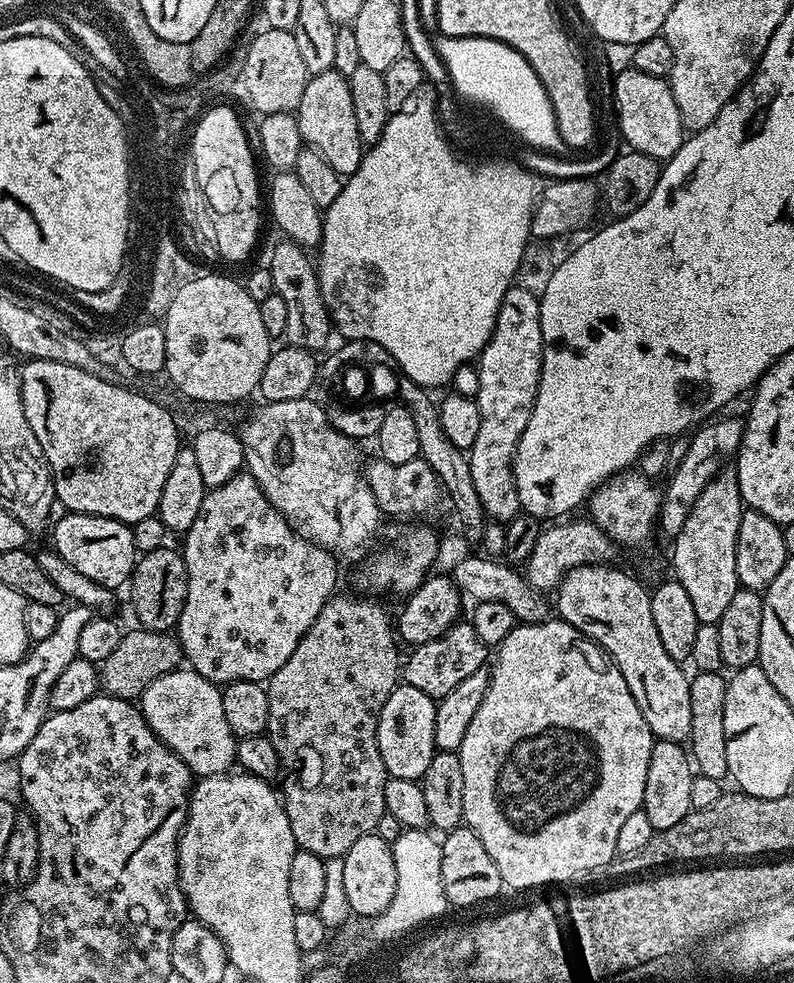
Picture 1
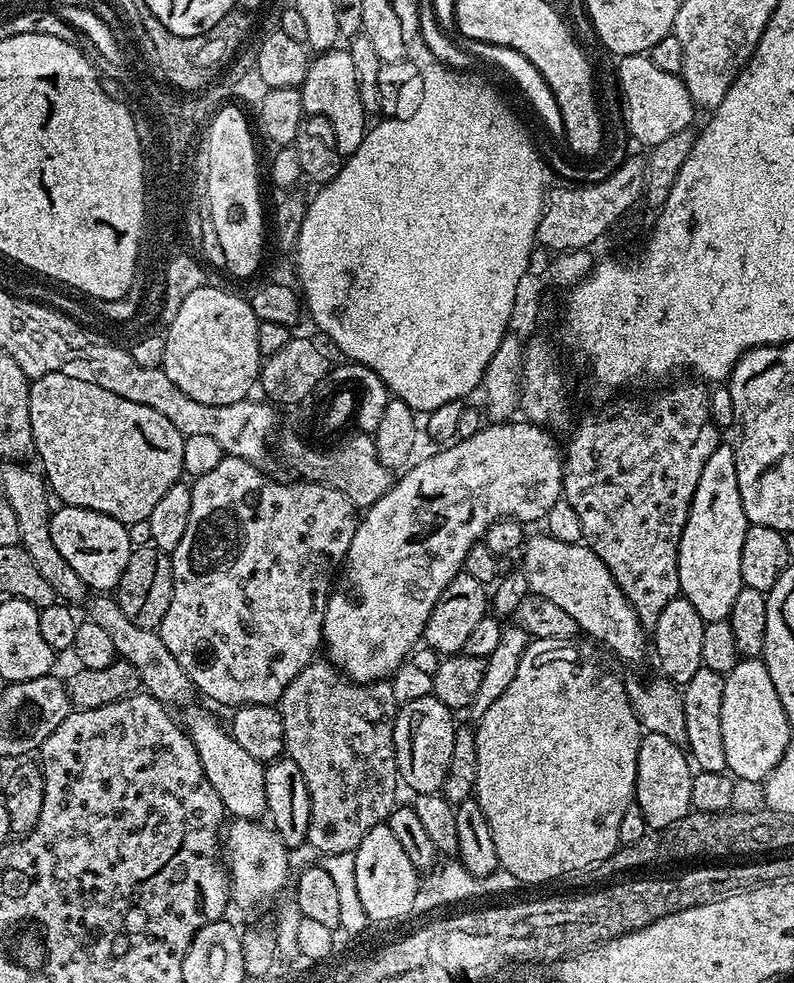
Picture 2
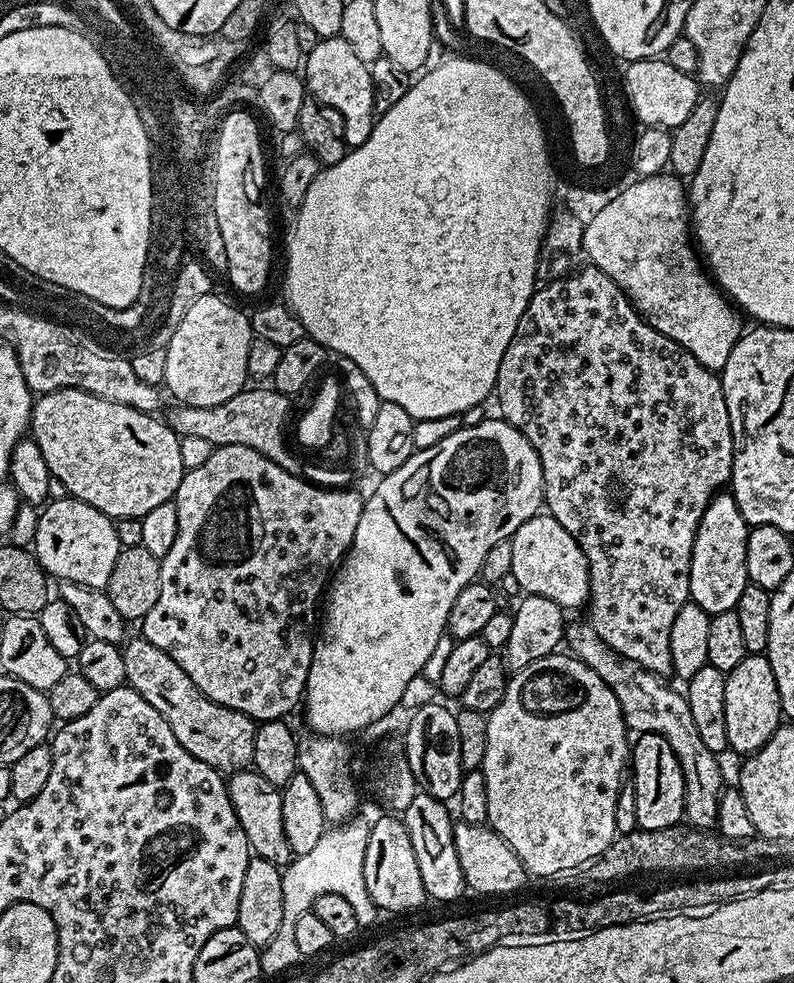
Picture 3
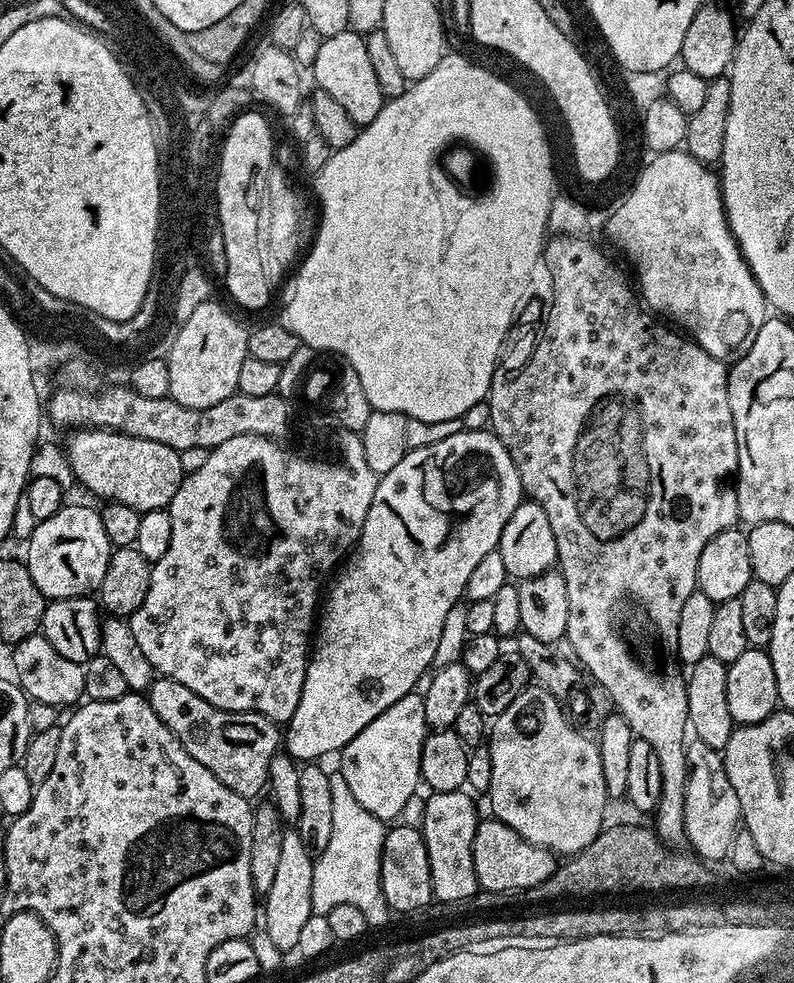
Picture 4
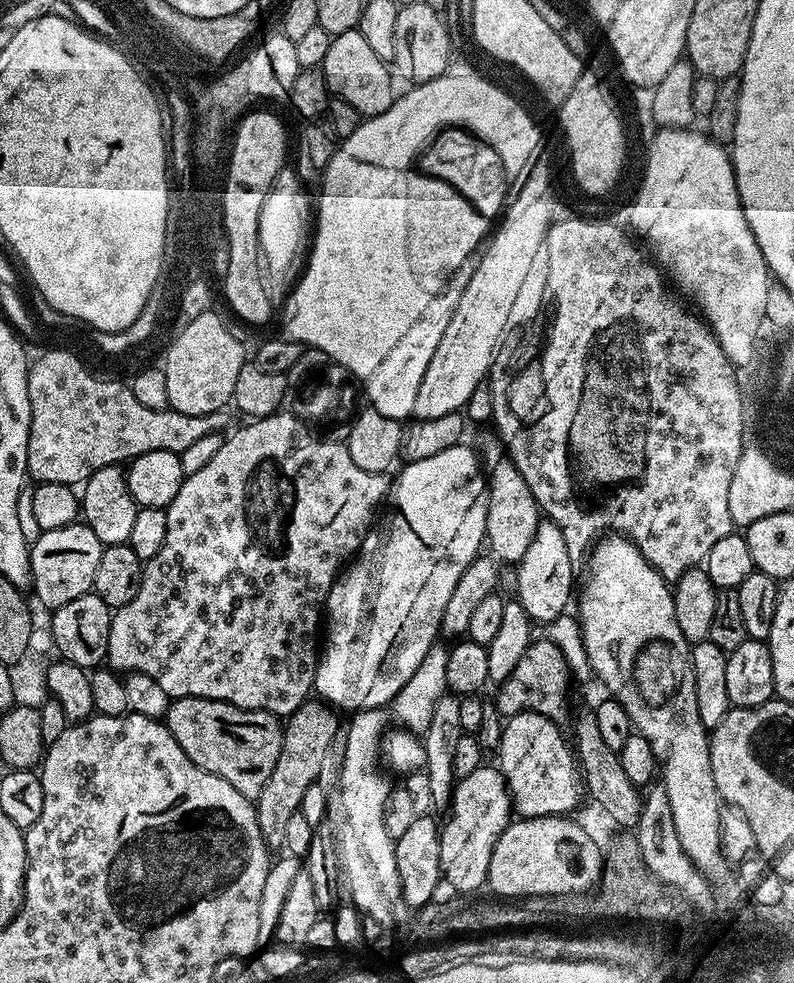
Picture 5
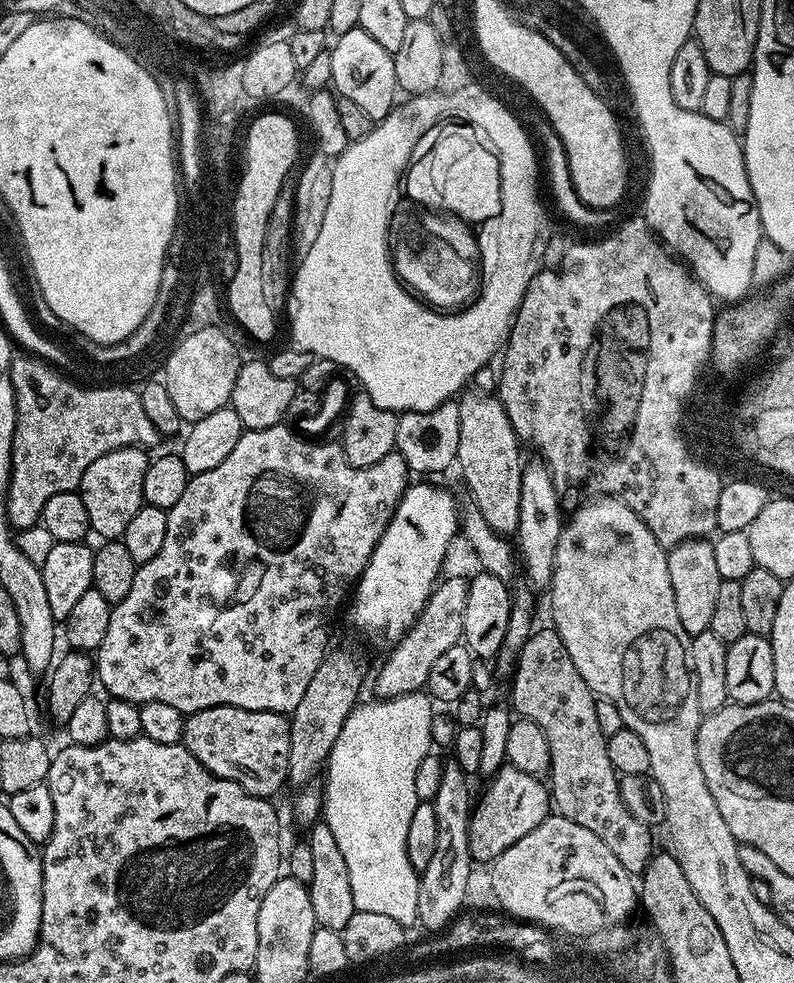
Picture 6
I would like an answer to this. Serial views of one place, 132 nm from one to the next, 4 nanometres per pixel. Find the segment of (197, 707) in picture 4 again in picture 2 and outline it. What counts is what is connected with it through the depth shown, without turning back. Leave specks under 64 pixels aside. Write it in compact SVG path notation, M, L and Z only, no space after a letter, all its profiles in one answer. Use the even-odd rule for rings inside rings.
M112 594L93 595L87 601L87 608L87 619L98 622L98 626L102 626L102 630L109 632L110 639L116 647L117 657L130 662L130 666L134 666L134 670L138 670L143 691L165 706L184 704L191 696L194 696L192 679L188 677L186 670L182 670L182 666L178 666L178 658L174 658L174 654L170 654L170 650L166 650L166 642L162 642L159 631L134 626L134 622L130 622L130 618L126 618L126 614L122 614L116 597Z

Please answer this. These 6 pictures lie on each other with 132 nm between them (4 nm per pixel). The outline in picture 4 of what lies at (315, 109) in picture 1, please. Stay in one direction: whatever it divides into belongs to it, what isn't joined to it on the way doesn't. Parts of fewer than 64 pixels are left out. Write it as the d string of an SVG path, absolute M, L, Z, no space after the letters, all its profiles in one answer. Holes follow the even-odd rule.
M354 31L334 34L321 39L318 46L318 58L314 58L310 75L313 76L315 87L326 90L346 109L346 114L354 118L358 126L374 122L383 110L386 98L382 94L382 86L378 86L378 77L374 75L370 57L366 55L366 42L361 33Z

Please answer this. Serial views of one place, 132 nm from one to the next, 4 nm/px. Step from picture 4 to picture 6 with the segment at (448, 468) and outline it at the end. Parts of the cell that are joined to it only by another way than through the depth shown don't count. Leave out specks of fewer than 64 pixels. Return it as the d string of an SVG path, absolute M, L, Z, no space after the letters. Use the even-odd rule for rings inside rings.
M409 483L350 596L352 624L362 635L395 642L414 626L441 579L440 567L452 539L458 536L461 515L455 498L446 489L436 484Z

